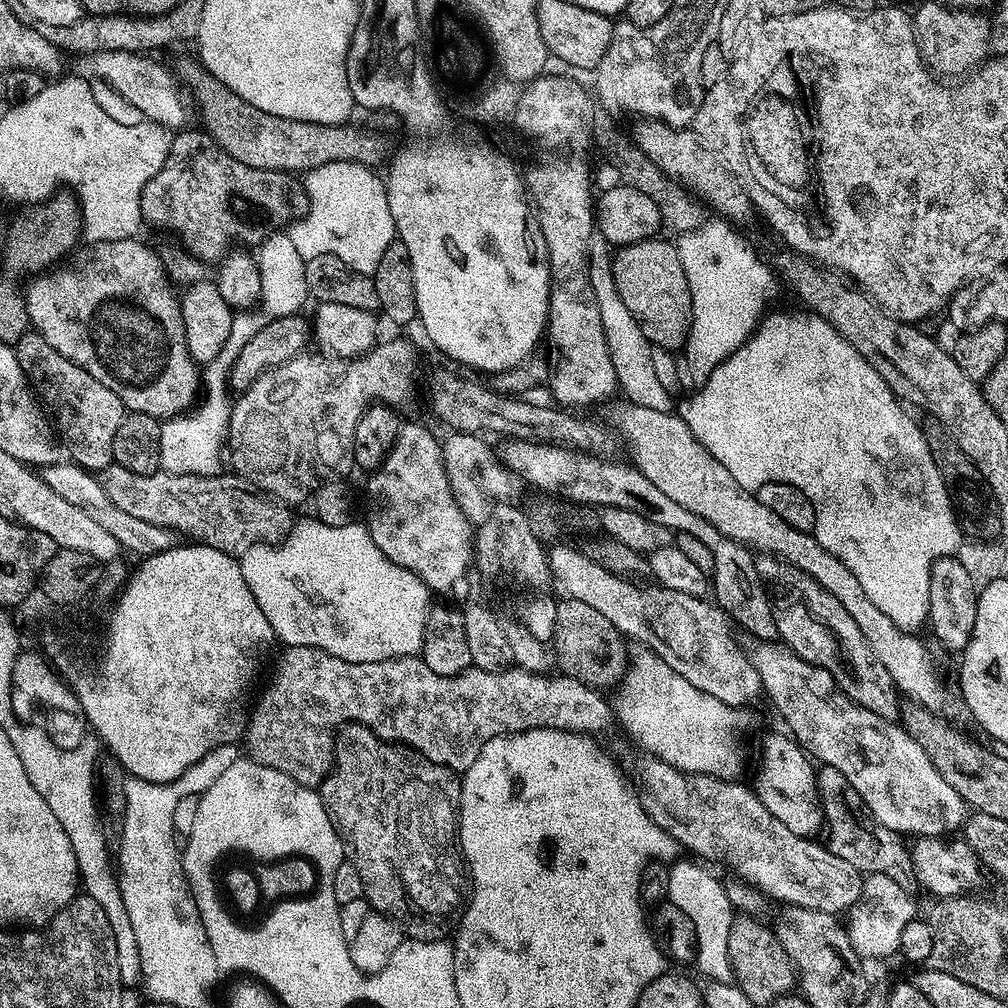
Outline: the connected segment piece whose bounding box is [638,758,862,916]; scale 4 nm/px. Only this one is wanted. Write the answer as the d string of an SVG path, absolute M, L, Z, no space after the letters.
M650 758L641 766L638 780L640 805L656 825L666 828L676 842L696 854L697 859L728 867L734 875L744 879L741 881L745 885L755 888L767 899L769 896L772 900L780 900L781 905L797 904L836 916L847 913L860 897L862 874L858 869L850 866L850 862L842 862L842 858L835 856L823 843L815 844L815 839L786 830L786 826L782 826L782 822L775 820L770 810L766 810L759 795L744 784L736 784L740 782L735 779L700 773L685 774L669 763Z

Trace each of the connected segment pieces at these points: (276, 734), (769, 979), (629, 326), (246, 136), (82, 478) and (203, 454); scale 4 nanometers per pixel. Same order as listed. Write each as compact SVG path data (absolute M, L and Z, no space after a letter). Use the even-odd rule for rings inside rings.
M288 646L283 651L280 661L276 664L276 669L272 672L272 681L269 682L268 689L261 694L260 701L256 704L256 709L253 712L251 709L250 715L247 717L247 755L259 764L265 764L274 770L282 770L282 774L294 778L299 784L305 784L307 788L316 788L322 781L327 779L328 773L331 772L334 765L338 730L342 729L345 724L354 723L366 726L380 739L394 744L403 744L405 748L413 748L415 752L421 752L423 756L430 758L430 762L446 766L457 774L463 774L467 768L474 766L474 758L478 758L478 754L482 754L482 746L486 746L486 742L490 742L490 738L495 736L508 736L512 732L525 732L535 728L553 728L559 732L598 734L608 724L608 704L600 697L603 695L597 689L578 682L572 676L563 674L544 676L545 673L543 671L532 671L517 666L507 666L499 671L469 666L453 676L443 676L442 674L434 674L434 670L430 670L430 666L426 666L426 662L419 655L399 656L398 658L390 658L382 662L346 662L334 654L326 654L322 650L311 648L310 646Z
M740 914L733 919L728 936L728 961L732 967L731 979L736 987L742 990L742 994L746 994L746 998L750 998L750 1002L757 1006L766 1006L774 998L793 991L794 969L786 950L782 950L782 946L776 940L775 931L769 925L767 928L762 921L755 920L756 918L752 914Z
M601 287L598 292L600 301L600 313L602 314L602 326L606 334L606 346L610 350L610 362L614 362L614 374L619 391L624 391L624 400L629 404L646 406L646 410L669 411L668 388L656 369L656 360L652 343L642 334L642 326L626 310L622 298L611 287Z
M184 56L174 67L174 76L177 81L192 95L192 100L196 103L196 108L200 111L200 120L203 131L207 132L210 138L230 158L238 158L242 166L250 166L258 170L274 170L275 172L287 172L289 174L307 174L318 166L326 166L326 162L346 162L347 160L357 160L360 164L371 165L372 161L372 140L371 135L363 136L356 128L351 128L351 123L342 124L319 124L318 122L302 122L301 120L291 120L290 118L278 118L278 114L266 114L266 110L258 110L258 106L250 106L234 90L230 90L214 74L208 71L199 59Z
M74 462L49 464L43 469L42 475L44 481L50 486L50 490L54 490L54 494L59 494L60 497L66 498L66 502L86 510L86 514L90 514L90 518L94 518L94 522L99 522L118 541L125 553L133 552L134 555L140 556L139 558L147 558L157 556L159 552L164 552L168 548L176 547L177 533L169 531L168 528L150 526L150 522L142 522L142 518L134 518L132 515L118 510L118 506L114 506L114 502L110 502L110 494L106 494L99 479L78 464Z
M252 314L233 315L230 338L226 338L222 350L218 350L218 358L203 365L202 399L195 411L181 418L165 420L161 423L160 466L163 471L173 472L176 476L221 475L220 459L225 459L226 456L228 427L234 403L234 392L228 379L232 374L234 362L238 362L238 354L242 354L242 348L246 346L246 342L250 342L250 338L258 334L262 323L261 317L248 315Z

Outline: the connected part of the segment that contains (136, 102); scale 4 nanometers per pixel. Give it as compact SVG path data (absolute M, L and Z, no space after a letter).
M122 50L80 54L75 57L74 72L75 75L83 76L86 80L93 82L105 80L106 83L113 84L117 94L130 107L137 108L145 121L162 124L169 130L179 129L183 125L180 123L184 120L184 104L180 101L181 89L173 73L169 69L167 72L158 61L151 60L151 58L153 57L148 54L123 52Z

